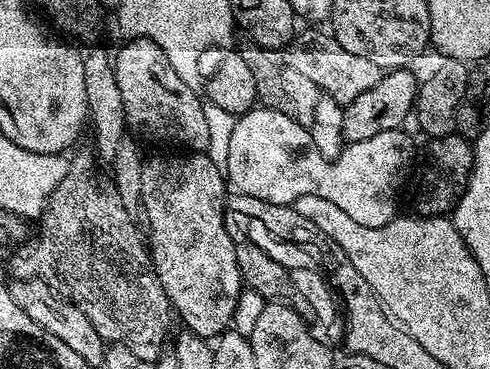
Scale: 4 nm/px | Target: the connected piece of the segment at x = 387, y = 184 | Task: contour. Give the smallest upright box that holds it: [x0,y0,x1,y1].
[226,108,412,228]

